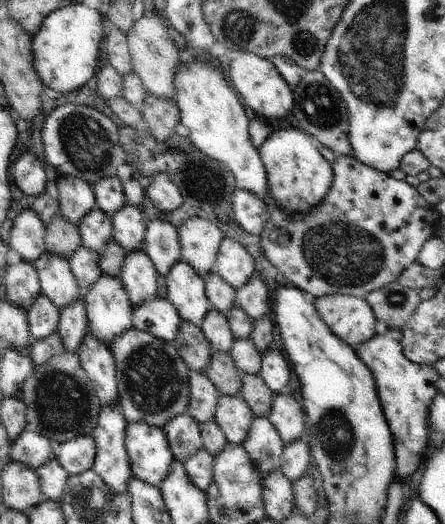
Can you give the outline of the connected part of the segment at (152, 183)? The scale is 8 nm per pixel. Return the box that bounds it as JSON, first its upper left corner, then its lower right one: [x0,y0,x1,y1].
[145,173,183,213]

